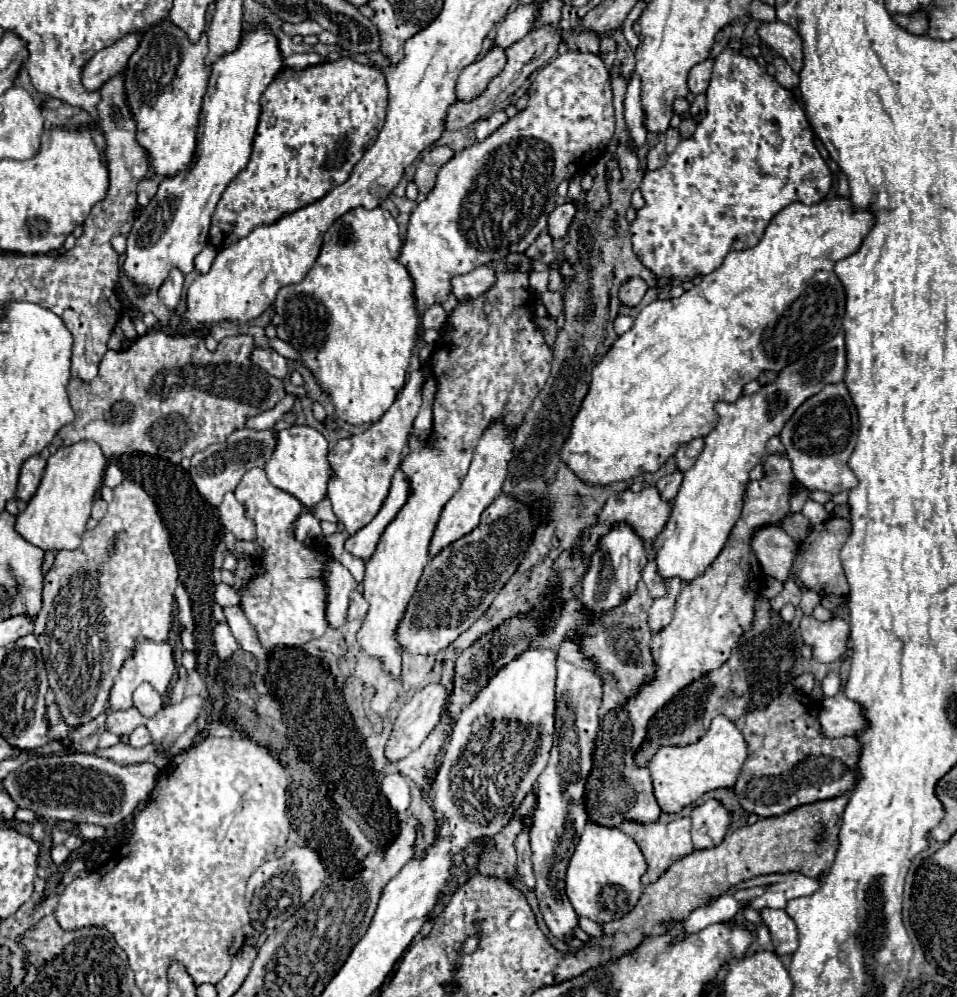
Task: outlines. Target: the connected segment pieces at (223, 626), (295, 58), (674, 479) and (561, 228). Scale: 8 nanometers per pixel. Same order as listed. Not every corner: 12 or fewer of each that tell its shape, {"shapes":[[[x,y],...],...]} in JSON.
{"shapes":[[[226,622],[212,628],[212,640],[220,660],[238,648]],[[292,54],[284,58],[286,68],[304,70],[326,58],[316,54]],[[680,470],[656,482],[662,500],[676,498],[682,474]],[[566,200],[548,216],[548,234],[560,240],[576,214],[576,204]]]}

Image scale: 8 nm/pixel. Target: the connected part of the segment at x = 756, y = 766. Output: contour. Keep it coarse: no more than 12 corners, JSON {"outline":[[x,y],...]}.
{"outline":[[788,682],[748,712],[734,784],[780,816],[856,784],[860,742],[826,738]]}

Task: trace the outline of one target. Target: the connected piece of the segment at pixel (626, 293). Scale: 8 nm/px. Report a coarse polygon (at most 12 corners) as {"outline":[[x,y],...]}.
{"outline":[[630,278],[620,288],[624,306],[640,304],[648,286]]}

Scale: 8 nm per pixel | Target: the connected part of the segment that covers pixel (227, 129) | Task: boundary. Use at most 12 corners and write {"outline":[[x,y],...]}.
{"outline":[[244,32],[212,64],[194,160],[128,234],[126,278],[158,292],[208,244],[250,160],[278,40]]}

